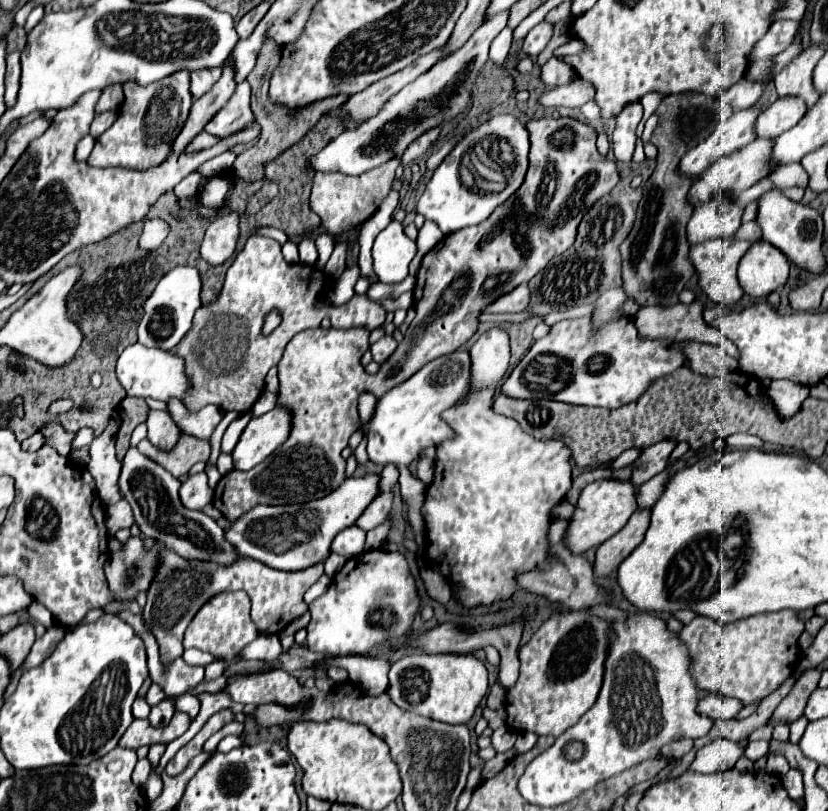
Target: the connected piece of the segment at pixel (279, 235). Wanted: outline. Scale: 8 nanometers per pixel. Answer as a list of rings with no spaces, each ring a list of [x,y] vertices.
[[[259,227],[256,228],[254,231],[255,235],[262,235],[265,237],[270,237],[280,243],[282,246],[289,238],[288,236],[282,231],[274,227]]]

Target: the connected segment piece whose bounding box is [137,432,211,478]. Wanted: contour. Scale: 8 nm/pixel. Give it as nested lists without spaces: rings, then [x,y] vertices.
[[[181,432],[175,448],[171,450],[161,450],[157,446],[153,446],[147,438],[141,440],[137,444],[137,448],[155,458],[155,462],[159,462],[163,468],[167,468],[173,476],[183,476],[189,472],[189,468],[195,464],[195,462],[207,462],[209,460],[209,454],[211,454],[211,440],[201,440],[201,438],[195,438],[191,434],[185,434]]]

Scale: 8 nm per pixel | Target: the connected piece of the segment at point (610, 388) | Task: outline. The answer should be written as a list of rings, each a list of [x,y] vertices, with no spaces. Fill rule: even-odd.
[[[589,316],[561,320],[521,358],[501,384],[501,394],[519,400],[543,398],[581,406],[619,408],[637,400],[655,380],[675,372],[683,362],[685,356],[677,350],[669,350],[669,342],[639,340],[633,318],[603,326],[599,332],[591,332]]]

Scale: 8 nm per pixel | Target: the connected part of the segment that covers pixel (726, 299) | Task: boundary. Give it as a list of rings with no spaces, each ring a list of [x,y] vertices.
[[[719,238],[719,240],[703,242],[699,246],[691,246],[691,262],[699,272],[699,286],[713,302],[729,306],[741,298],[741,286],[737,282],[737,264],[749,246],[751,242],[735,240],[735,238],[723,238],[723,240]]]

